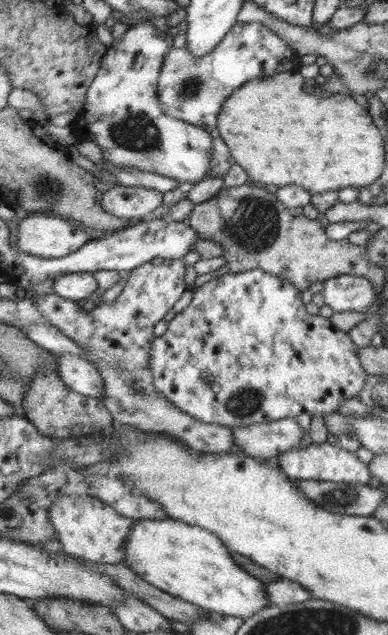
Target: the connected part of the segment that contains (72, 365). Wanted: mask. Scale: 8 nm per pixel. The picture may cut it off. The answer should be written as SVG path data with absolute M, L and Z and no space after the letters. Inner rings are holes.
M69 353L58 356L60 380L80 395L103 401L106 397L106 380L101 371L86 358Z

